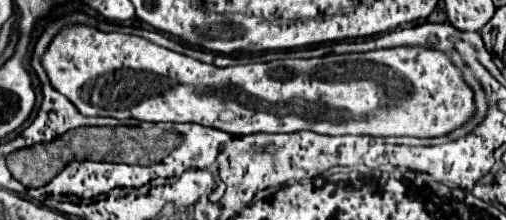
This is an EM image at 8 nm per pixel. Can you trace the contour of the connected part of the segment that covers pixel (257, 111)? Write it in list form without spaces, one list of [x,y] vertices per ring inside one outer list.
[[[66,26],[60,30],[60,34],[52,40],[48,46],[46,54],[42,56],[42,66],[50,76],[52,86],[64,94],[84,116],[120,116],[124,118],[136,118],[136,120],[146,120],[146,122],[198,122],[210,128],[224,130],[228,134],[240,136],[240,134],[254,134],[254,132],[300,132],[300,130],[312,130],[318,134],[328,134],[328,136],[342,136],[342,134],[368,134],[368,136],[420,136],[420,138],[430,138],[430,136],[442,136],[448,134],[456,128],[460,128],[474,112],[472,106],[472,90],[468,84],[462,80],[460,70],[448,60],[446,54],[436,52],[436,50],[426,50],[426,48],[386,48],[386,50],[374,50],[374,52],[364,52],[364,54],[326,54],[322,58],[308,58],[308,60],[272,60],[266,64],[246,64],[246,66],[228,66],[228,68],[218,68],[214,64],[204,64],[198,62],[190,56],[166,50],[162,46],[156,46],[144,38],[138,36],[128,36],[128,34],[104,34],[96,28],[90,26]]]

